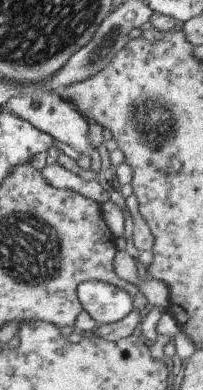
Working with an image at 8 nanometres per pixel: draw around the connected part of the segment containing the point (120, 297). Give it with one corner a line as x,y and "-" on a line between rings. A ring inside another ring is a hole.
84,281
76,290
79,308
91,316
96,326
119,321
133,310
133,296
107,282

